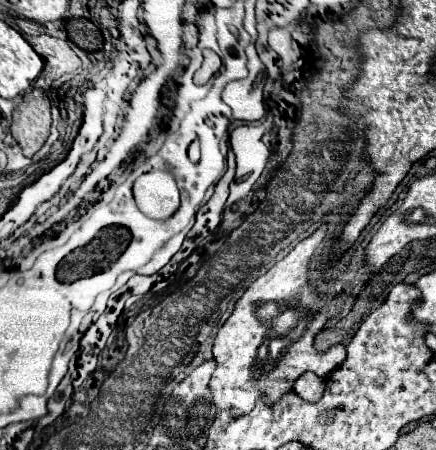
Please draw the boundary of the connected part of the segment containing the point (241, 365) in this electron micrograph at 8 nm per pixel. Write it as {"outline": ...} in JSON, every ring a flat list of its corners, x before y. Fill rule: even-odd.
{"outline":[[319,228,315,234,311,234,309,238,301,240,281,262,277,262,269,272,265,272,261,278,257,278,247,290,245,294,237,300,235,304,235,310,233,314,229,316,229,320,221,326,221,330,217,332,215,336,215,342,213,342,213,358,217,362,217,368,209,380,209,388,211,388,211,394,213,394,213,404,217,408,217,412,221,410,231,410,233,416,243,416,247,412,251,412,251,408,255,406,255,400,259,396,263,396,263,400,271,406,275,402,279,402,279,398,291,390,295,390,295,380,305,374,305,372,313,372,317,374,321,380,325,380,335,368,339,368,346,359,346,348,342,344,338,344,338,347,334,349,334,353,330,355,325,352,319,352,313,348,313,338,315,334,325,326,325,322,329,318,333,318,339,310,341,310,341,304,349,298,347,292,343,292,341,296,335,296,333,302,327,302,327,298,319,296,311,286,309,286,309,280,307,280,307,268,309,268,309,258,313,256,317,244,325,238,325,228],[261,304,275,304,279,314,271,320,261,320,257,316,257,308]]}

